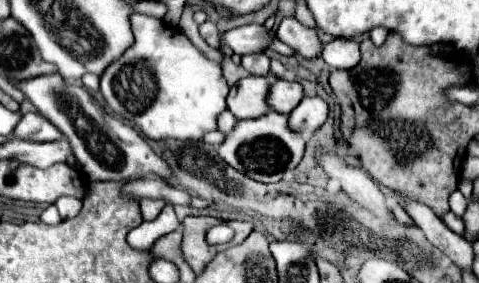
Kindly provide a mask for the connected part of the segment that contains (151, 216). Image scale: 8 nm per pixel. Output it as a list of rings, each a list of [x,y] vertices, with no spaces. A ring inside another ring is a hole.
[[[141,202],[141,216],[143,220],[155,220],[161,212],[161,208],[165,206],[165,202]]]

